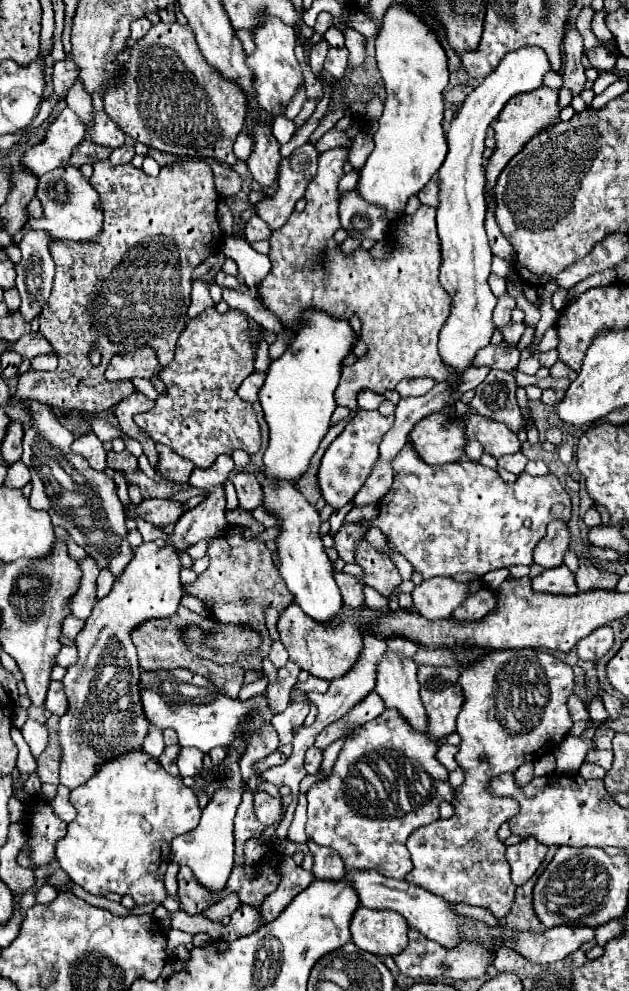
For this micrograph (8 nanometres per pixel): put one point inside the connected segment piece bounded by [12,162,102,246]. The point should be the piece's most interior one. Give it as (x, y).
(72, 210)

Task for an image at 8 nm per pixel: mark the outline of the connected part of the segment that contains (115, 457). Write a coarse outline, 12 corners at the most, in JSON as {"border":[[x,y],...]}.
{"border":[[128,450],[108,452],[108,466],[120,472],[136,472],[138,458]]}

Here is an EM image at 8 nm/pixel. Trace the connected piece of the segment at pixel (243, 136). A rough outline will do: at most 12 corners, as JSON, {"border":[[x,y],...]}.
{"border":[[248,126],[242,128],[234,142],[240,160],[248,160],[254,148]]}

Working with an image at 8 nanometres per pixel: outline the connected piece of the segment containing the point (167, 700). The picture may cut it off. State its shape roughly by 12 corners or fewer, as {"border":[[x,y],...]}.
{"border":[[190,670],[140,672],[148,722],[210,752],[272,720]]}

